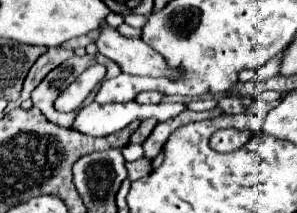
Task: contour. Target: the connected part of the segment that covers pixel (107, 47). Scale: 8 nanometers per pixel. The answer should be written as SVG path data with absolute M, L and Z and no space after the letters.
M108 23L100 25L100 37L96 45L98 51L108 59L116 61L124 73L150 75L150 77L166 75L172 79L180 75L178 69L168 69L162 55L156 53L152 47L148 47L142 39L124 37L118 33L118 29L110 27Z

